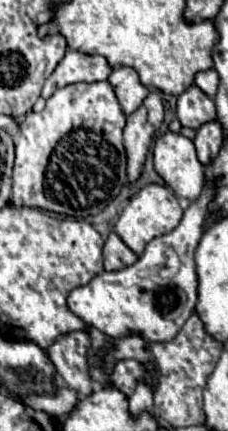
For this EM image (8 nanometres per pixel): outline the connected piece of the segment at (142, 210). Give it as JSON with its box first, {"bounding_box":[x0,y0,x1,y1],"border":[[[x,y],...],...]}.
{"bounding_box":[114,185,184,255],"border":[[[146,185],[144,189],[140,189],[136,195],[130,197],[128,205],[124,207],[124,211],[120,213],[118,221],[116,221],[116,227],[114,227],[114,233],[120,235],[120,239],[136,253],[136,255],[142,255],[144,253],[144,247],[154,239],[154,237],[160,237],[160,235],[166,235],[170,233],[172,229],[178,227],[180,219],[182,219],[184,211],[178,203],[178,199],[174,197],[172,189],[170,187],[162,187],[162,185]]]}

